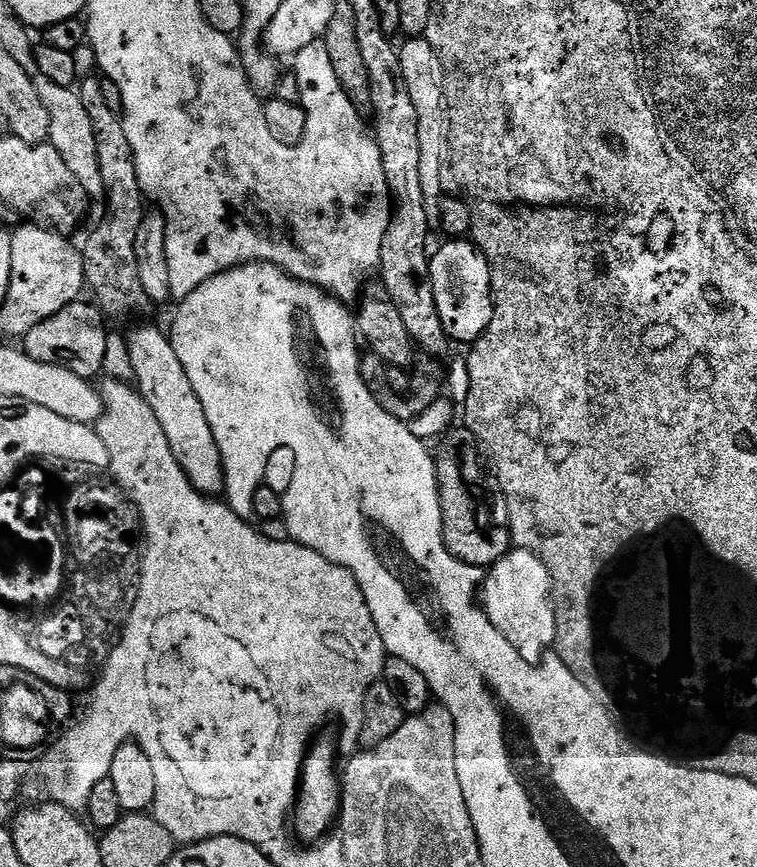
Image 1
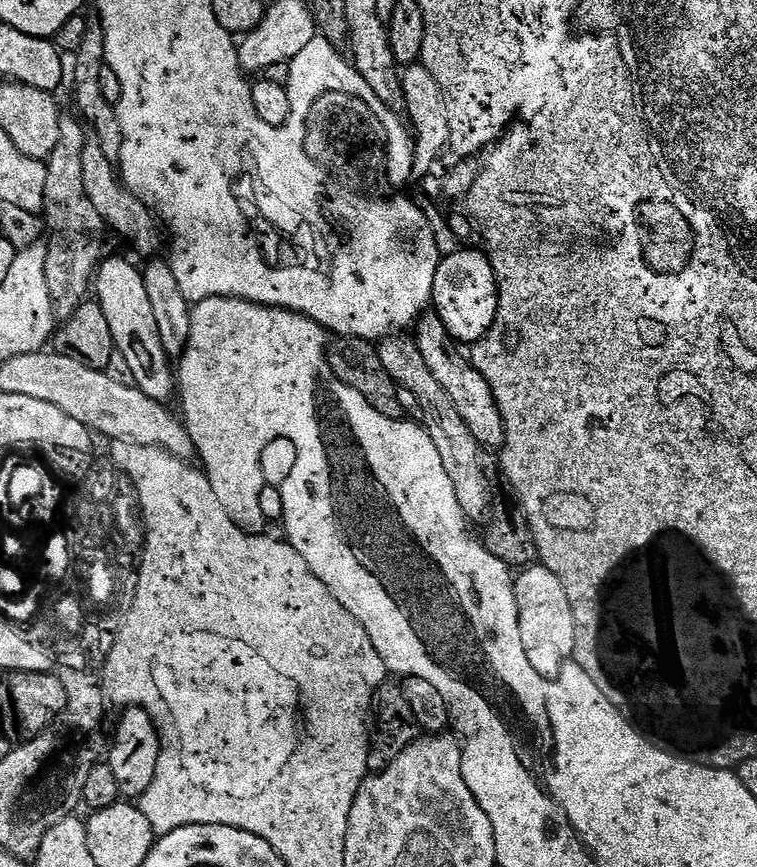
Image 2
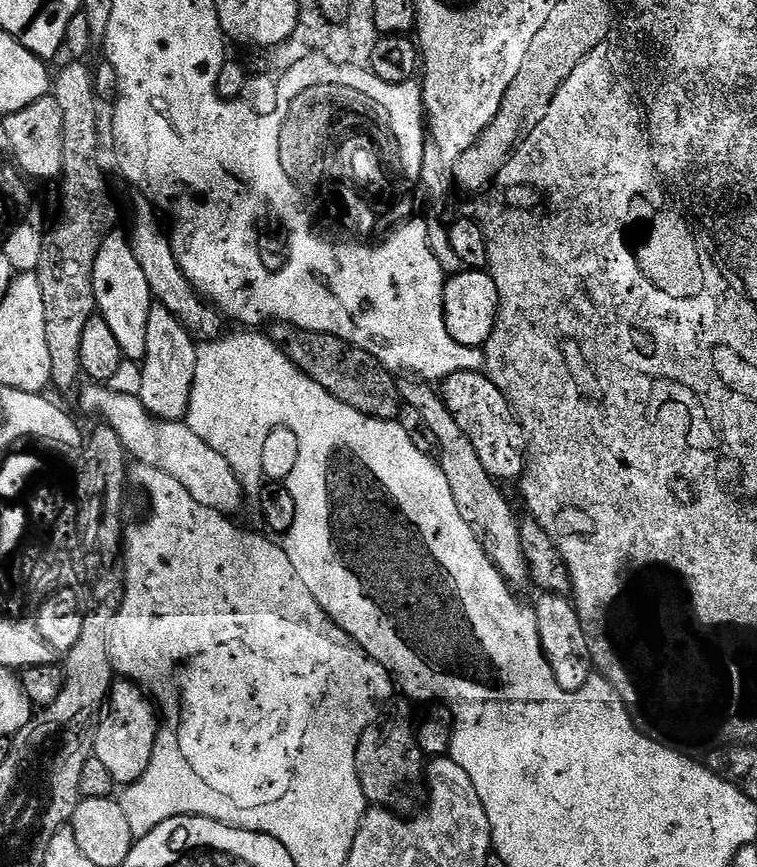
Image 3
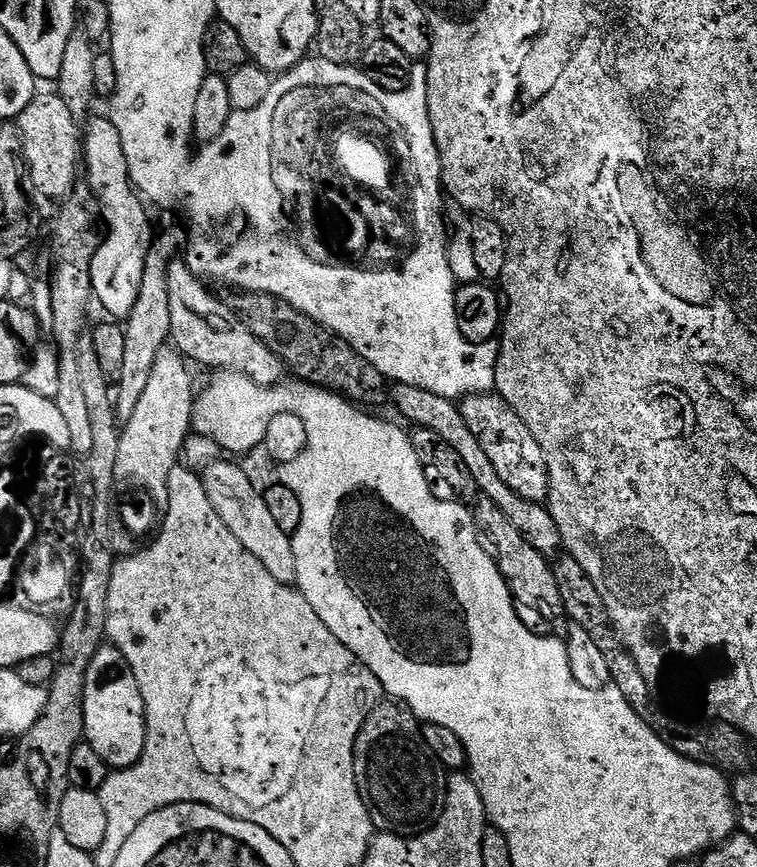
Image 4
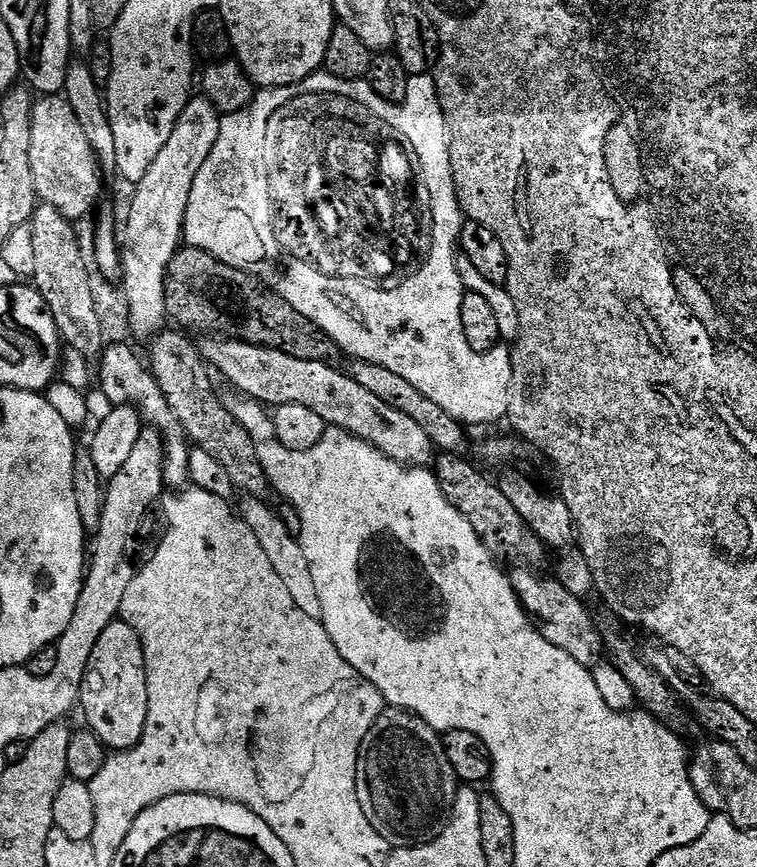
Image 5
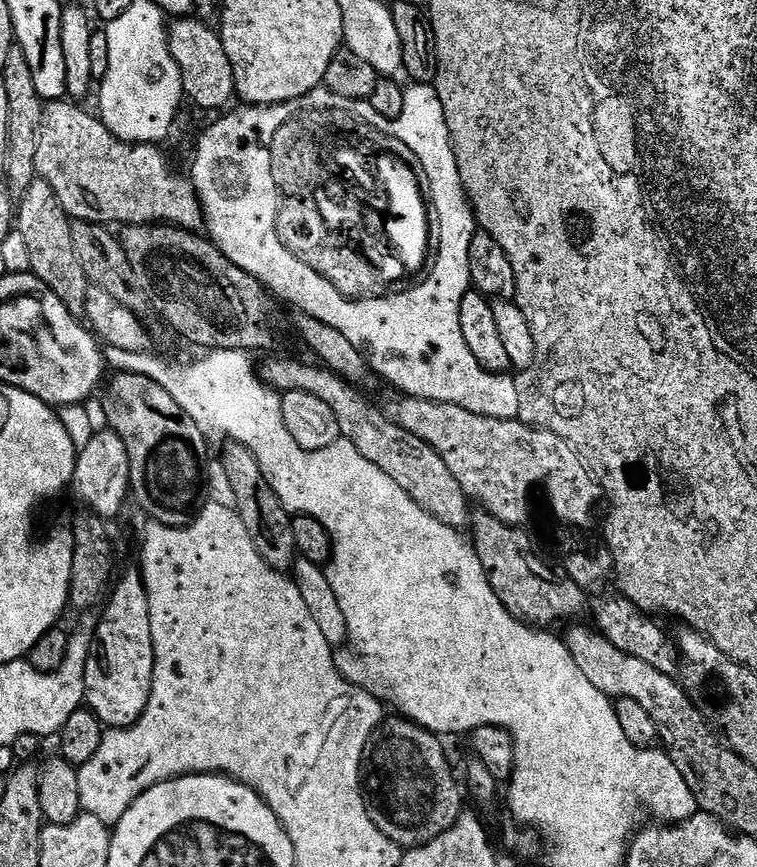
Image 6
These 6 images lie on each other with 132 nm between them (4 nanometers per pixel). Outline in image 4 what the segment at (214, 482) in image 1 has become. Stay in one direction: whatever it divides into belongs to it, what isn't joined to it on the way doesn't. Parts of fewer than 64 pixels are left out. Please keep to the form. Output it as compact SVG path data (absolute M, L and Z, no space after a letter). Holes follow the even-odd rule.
M107 115L95 116L82 128L82 164L85 169L88 167L86 183L100 202L104 231L92 263L92 294L98 304L112 315L109 317L126 318L138 302L138 290L142 286L142 274L146 270L146 258L154 231L148 221L148 212L144 209L145 201L132 186L118 129Z

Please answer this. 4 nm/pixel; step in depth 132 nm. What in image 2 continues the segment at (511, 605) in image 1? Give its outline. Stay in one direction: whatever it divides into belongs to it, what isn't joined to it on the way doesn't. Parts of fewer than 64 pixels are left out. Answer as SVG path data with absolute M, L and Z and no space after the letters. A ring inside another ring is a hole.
M529 566L514 580L516 601L518 602L518 622L522 630L522 650L530 658L530 666L538 674L549 678L559 677L566 665L573 659L574 650L574 614L570 610L570 598L562 590L562 582L554 578L550 570L543 566Z

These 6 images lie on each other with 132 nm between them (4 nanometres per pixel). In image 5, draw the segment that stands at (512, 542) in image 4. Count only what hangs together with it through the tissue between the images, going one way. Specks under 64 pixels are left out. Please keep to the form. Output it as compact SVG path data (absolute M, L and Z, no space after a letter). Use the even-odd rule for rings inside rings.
M524 566L517 567L515 570L517 572L511 573L510 576L512 589L520 600L521 608L528 613L529 620L542 634L542 638L546 638L550 646L558 646L558 650L566 650L566 654L570 654L574 662L585 666L595 665L602 656L602 632L601 629L596 629L596 624L588 613L589 605L574 594L570 594L570 590L566 590L566 586L562 586L555 578L543 580L536 573L539 571L529 570Z

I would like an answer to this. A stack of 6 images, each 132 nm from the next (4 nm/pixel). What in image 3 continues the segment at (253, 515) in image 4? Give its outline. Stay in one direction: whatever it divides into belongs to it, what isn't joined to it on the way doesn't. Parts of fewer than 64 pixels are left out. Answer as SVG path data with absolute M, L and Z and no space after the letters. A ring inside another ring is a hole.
M100 382L85 383L79 392L81 410L97 412L99 419L110 425L114 434L118 434L124 451L136 464L144 464L147 468L157 468L170 474L170 478L182 482L182 487L190 493L194 502L202 502L202 506L210 510L225 514L239 510L240 503L246 499L246 493L230 470L230 462L226 462L226 458L222 458L214 446L206 446L206 442L202 442L202 438L198 438L198 434L194 434L186 422L160 420L151 416L146 406L142 406L139 395L115 392L112 386Z

